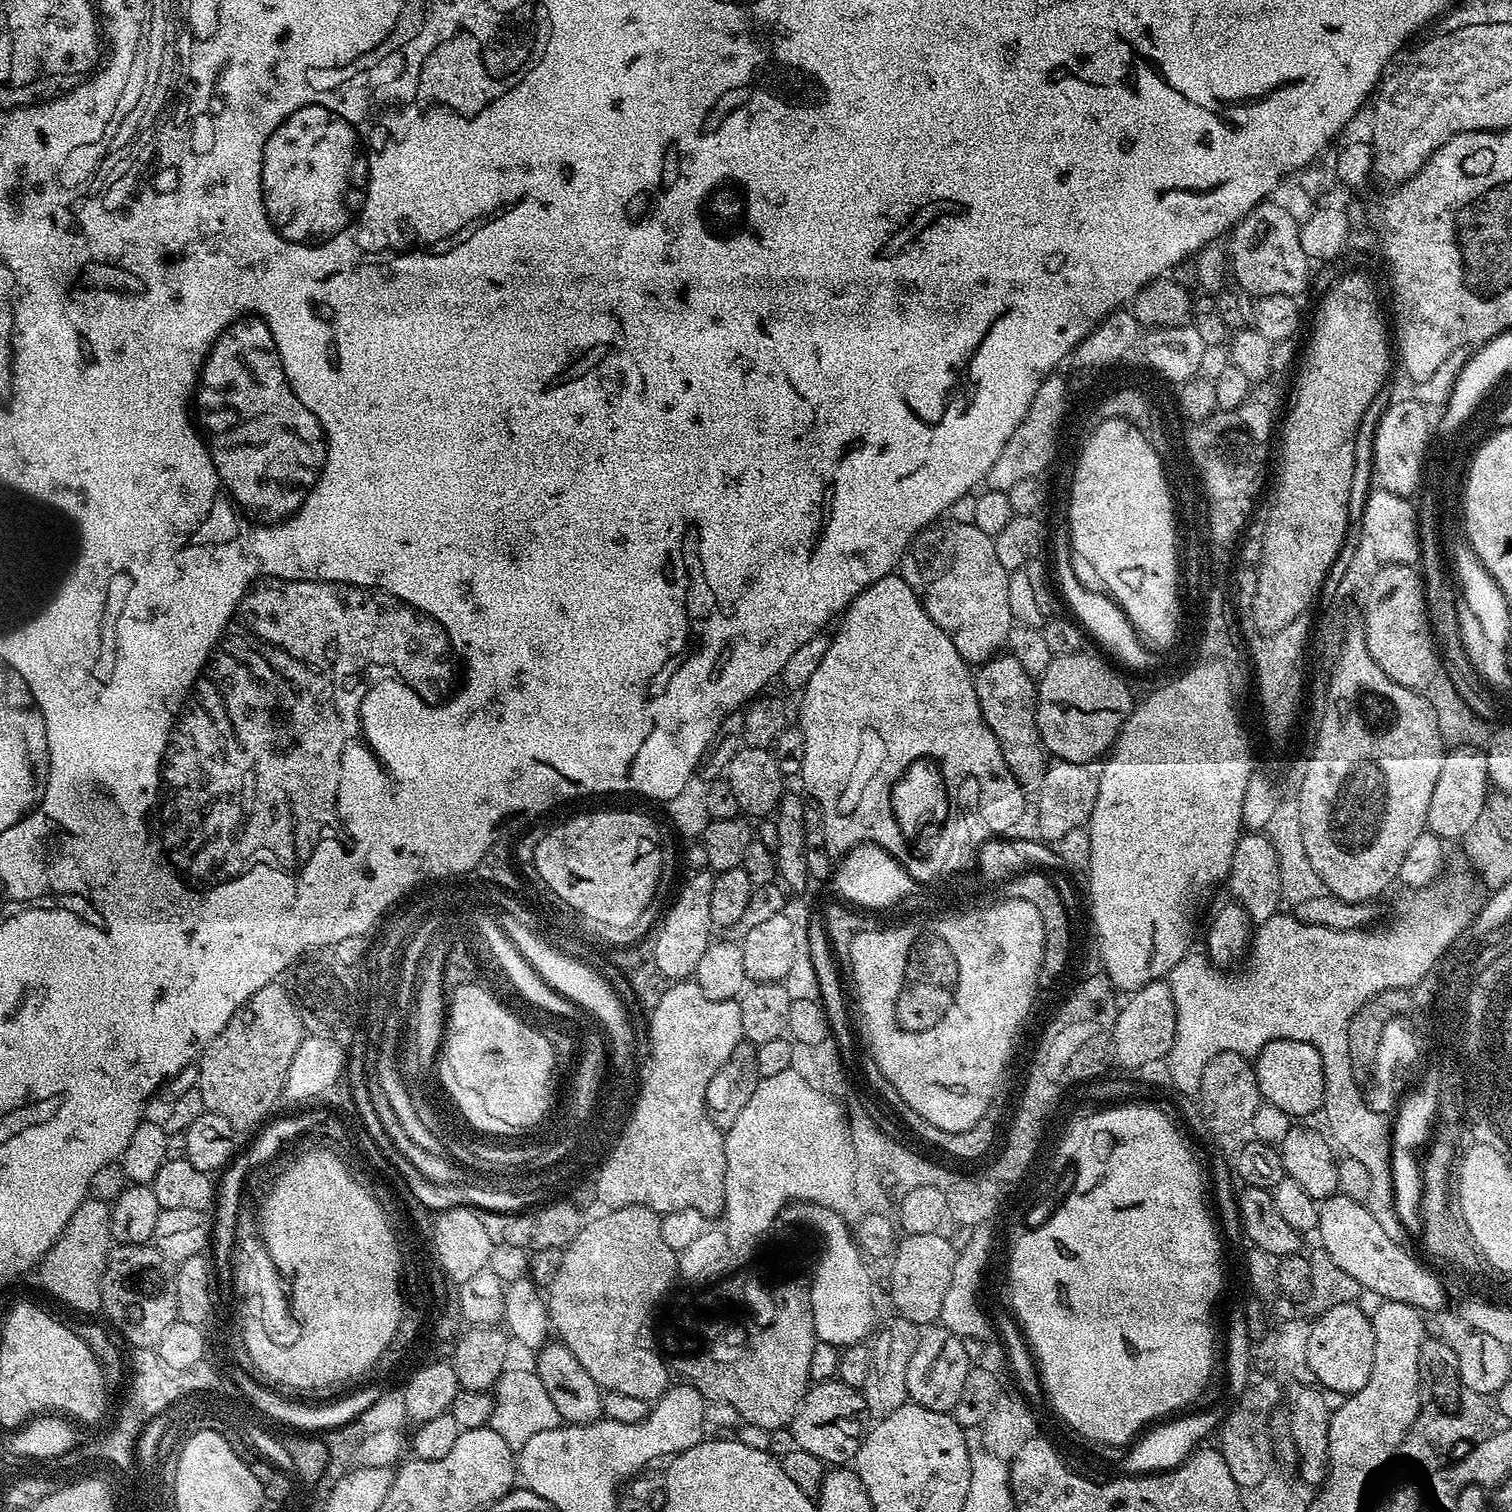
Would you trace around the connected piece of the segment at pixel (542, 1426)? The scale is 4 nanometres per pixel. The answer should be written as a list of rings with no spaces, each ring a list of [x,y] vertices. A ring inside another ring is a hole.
[[[512,1366],[505,1370],[497,1380],[491,1398],[493,1406],[488,1426],[501,1435],[514,1452],[518,1452],[530,1438],[534,1438],[534,1434],[561,1425],[560,1415],[554,1408],[550,1393],[547,1392],[542,1378],[538,1378],[538,1374],[531,1367]]]

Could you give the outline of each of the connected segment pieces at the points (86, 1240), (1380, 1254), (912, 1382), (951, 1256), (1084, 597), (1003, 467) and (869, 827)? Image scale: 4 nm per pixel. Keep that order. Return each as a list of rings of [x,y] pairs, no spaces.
[[[85,1198],[74,1210],[66,1230],[50,1246],[50,1250],[38,1265],[40,1284],[56,1300],[77,1308],[80,1312],[101,1311],[100,1283],[106,1270],[108,1253],[114,1247],[110,1218],[112,1210],[107,1200]]]
[[[1342,1195],[1331,1196],[1329,1200],[1320,1204],[1320,1226],[1318,1229],[1319,1247],[1326,1250],[1326,1254],[1330,1254],[1330,1258],[1334,1258],[1334,1262],[1338,1262],[1338,1266],[1342,1266],[1342,1270],[1346,1270],[1346,1274],[1350,1274],[1359,1282],[1361,1289],[1370,1291],[1380,1300],[1393,1300],[1394,1302],[1406,1302],[1410,1306],[1425,1311],[1429,1307],[1437,1309],[1446,1303],[1444,1297],[1444,1288],[1440,1285],[1440,1280],[1428,1268],[1423,1268],[1410,1253],[1403,1247],[1403,1243],[1390,1238],[1382,1231],[1382,1226],[1378,1226],[1378,1222],[1374,1222],[1374,1214],[1370,1214],[1370,1210],[1361,1201],[1351,1200]]]
[[[933,1325],[921,1333],[920,1344],[910,1360],[906,1372],[908,1397],[928,1410],[949,1413],[962,1394],[966,1374],[971,1367],[972,1361],[966,1354],[964,1340],[946,1330],[943,1325]]]
[[[932,1233],[904,1236],[890,1257],[892,1304],[896,1307],[895,1311],[917,1326],[928,1326],[939,1321],[946,1290],[950,1290],[950,1278],[954,1278],[956,1258],[954,1245],[944,1243]]]
[[[1067,523],[1060,524],[1056,529],[1050,532],[1050,552],[1056,555],[1056,580],[1060,583],[1060,588],[1064,591],[1064,600],[1072,607],[1071,615],[1078,621],[1080,628],[1083,629],[1089,637],[1092,636],[1105,648],[1108,652],[1113,652],[1123,663],[1123,667],[1128,669],[1136,664],[1141,670],[1143,666],[1153,662],[1153,656],[1144,652],[1143,648],[1139,648],[1136,644],[1136,635],[1132,633],[1130,621],[1126,618],[1126,614],[1111,596],[1103,591],[1091,592],[1082,581],[1076,580],[1076,568],[1072,565],[1074,561],[1074,553],[1070,547],[1070,528]]]
[[[1050,380],[1048,384],[1042,386],[1038,392],[1030,414],[1022,428],[1016,432],[1016,436],[1010,440],[1008,448],[1004,450],[1002,456],[998,456],[996,462],[991,466],[985,476],[984,482],[989,491],[1005,492],[1013,488],[1015,483],[1022,482],[1025,478],[1034,476],[1041,477],[1046,468],[1046,462],[1052,454],[1052,444],[1054,444],[1054,434],[1056,426],[1062,414],[1062,400],[1064,400],[1064,386],[1058,380]]]
[[[899,574],[878,578],[878,582],[874,582],[866,590],[862,590],[862,594],[858,594],[858,598],[854,598],[854,602],[844,609],[839,617],[839,624],[840,629],[834,634],[831,633],[822,663],[816,667],[813,676],[810,677],[810,682],[806,682],[806,686],[799,693],[800,720],[798,720],[798,726],[802,730],[802,738],[806,738],[806,758],[802,758],[799,779],[804,780],[809,794],[816,799],[814,804],[820,813],[824,851],[833,858],[840,858],[852,848],[858,847],[859,844],[876,844],[892,856],[894,853],[900,852],[900,839],[896,832],[896,824],[892,824],[892,816],[888,816],[888,780],[892,780],[892,776],[896,776],[896,772],[900,772],[900,768],[904,768],[904,764],[908,764],[908,760],[912,760],[912,756],[916,756],[920,752],[932,752],[932,756],[940,756],[940,760],[944,760],[944,764],[948,764],[950,770],[976,772],[976,776],[980,776],[980,785],[984,787],[984,793],[980,795],[980,799],[986,806],[984,823],[987,831],[992,834],[1011,833],[1013,831],[1011,828],[1024,816],[1026,789],[1014,778],[1010,766],[1006,766],[1006,758],[1002,754],[990,726],[986,726],[986,722],[982,718],[973,669],[962,658],[962,654],[958,654],[958,650],[954,650],[954,642],[950,642],[947,634],[932,621],[930,614],[926,614],[926,610],[920,604],[920,599],[914,594],[914,590],[910,590],[910,586],[906,586],[906,582]]]

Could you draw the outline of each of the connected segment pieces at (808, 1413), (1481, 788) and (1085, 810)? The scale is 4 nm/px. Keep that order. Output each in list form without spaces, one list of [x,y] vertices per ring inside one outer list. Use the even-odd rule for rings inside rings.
[[[838,1378],[813,1383],[808,1390],[798,1400],[796,1417],[790,1425],[793,1445],[806,1450],[806,1454],[814,1454],[814,1458],[824,1461],[828,1466],[844,1466],[855,1461],[864,1434],[870,1427],[863,1391],[842,1383]]]
[[[1456,746],[1445,751],[1442,770],[1438,773],[1438,782],[1434,785],[1434,794],[1430,794],[1430,810],[1426,810],[1427,831],[1433,832],[1439,840],[1445,842],[1460,842],[1466,830],[1474,822],[1482,818],[1482,802],[1487,801],[1490,791],[1490,781],[1488,779],[1488,758],[1483,751],[1480,752],[1474,746]]]
[[[1055,758],[1047,761],[1044,777],[1038,789],[1036,820],[1040,823],[1039,835],[1045,841],[1055,842],[1070,830],[1085,827],[1094,814],[1094,802],[1098,802],[1098,786],[1102,782],[1104,760],[1090,762],[1066,762]]]

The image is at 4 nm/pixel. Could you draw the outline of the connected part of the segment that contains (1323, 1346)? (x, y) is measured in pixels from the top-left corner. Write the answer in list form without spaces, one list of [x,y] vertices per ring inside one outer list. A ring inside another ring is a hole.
[[[1359,1303],[1334,1306],[1334,1310],[1326,1310],[1311,1321],[1312,1329],[1309,1330],[1308,1341],[1304,1344],[1304,1356],[1317,1381],[1312,1380],[1329,1393],[1351,1394],[1362,1390],[1362,1386],[1366,1386],[1370,1379],[1370,1370],[1374,1370],[1372,1318],[1360,1307]]]

